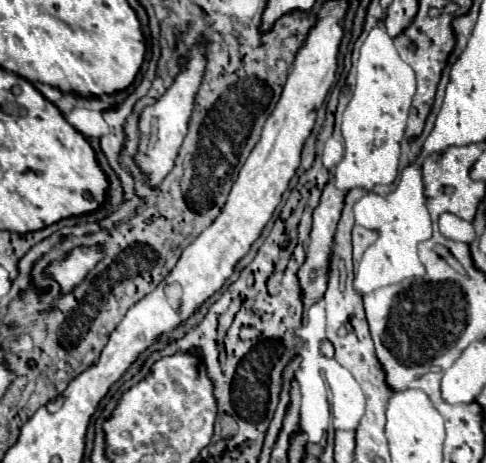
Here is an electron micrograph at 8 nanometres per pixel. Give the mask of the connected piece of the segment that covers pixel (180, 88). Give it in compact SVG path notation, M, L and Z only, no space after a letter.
M196 45L188 53L186 69L176 77L174 85L154 105L146 107L144 113L142 113L142 121L140 121L142 139L140 139L140 153L136 155L136 161L142 167L142 171L150 175L152 185L158 185L166 177L166 173L170 173L170 169L174 167L174 157L178 155L178 149L180 149L180 145L186 137L190 111L192 111L192 105L194 105L194 93L200 85L202 69L206 65L204 55L206 55L204 45Z

